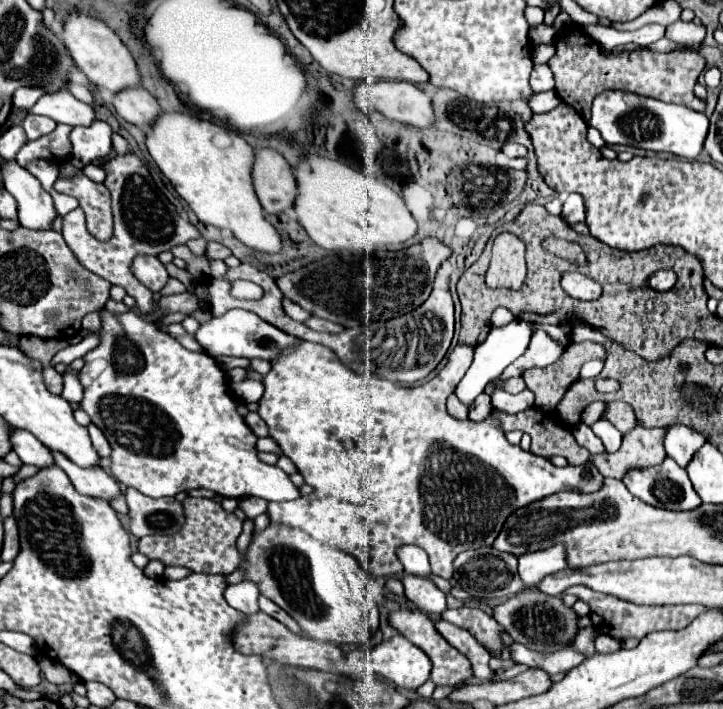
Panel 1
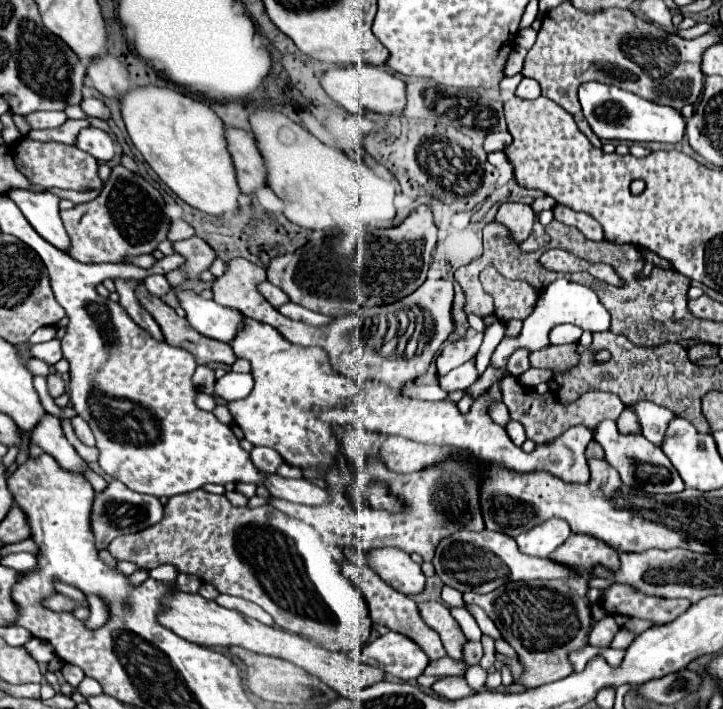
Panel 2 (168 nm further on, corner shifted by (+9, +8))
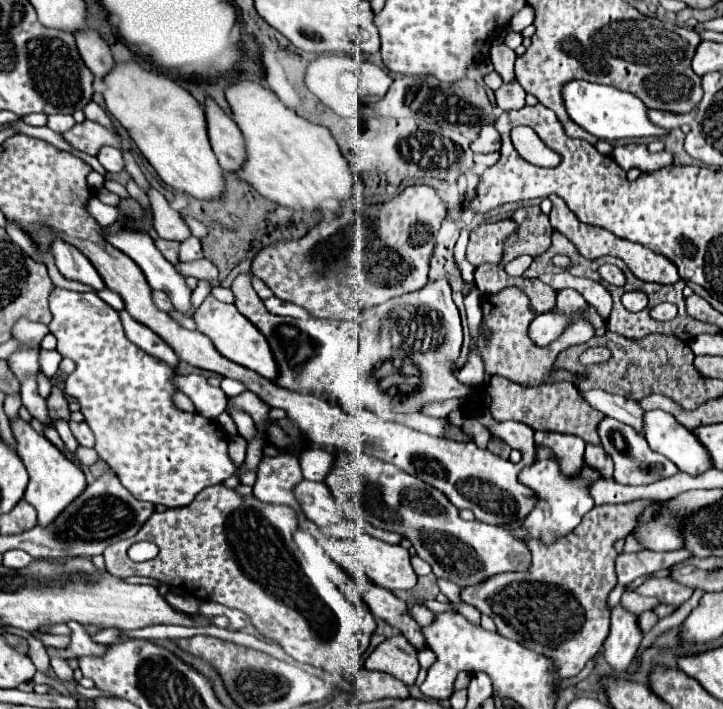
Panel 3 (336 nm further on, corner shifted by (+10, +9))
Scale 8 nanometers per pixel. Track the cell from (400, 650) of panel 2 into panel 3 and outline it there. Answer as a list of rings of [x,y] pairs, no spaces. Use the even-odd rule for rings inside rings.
[[[403,635],[389,637],[377,645],[375,651],[367,657],[365,667],[389,673],[405,685],[413,685],[421,669],[417,661],[417,649]]]

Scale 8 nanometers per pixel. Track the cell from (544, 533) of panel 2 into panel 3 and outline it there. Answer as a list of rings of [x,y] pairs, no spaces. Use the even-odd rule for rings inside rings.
[[[537,449],[537,463],[531,467],[525,467],[519,475],[519,481],[527,487],[531,487],[537,497],[541,499],[537,503],[537,507],[529,513],[529,517],[523,521],[523,529],[527,531],[527,535],[531,539],[539,539],[545,545],[553,545],[557,539],[561,539],[563,535],[567,535],[569,531],[573,531],[579,523],[581,517],[593,509],[593,499],[589,497],[589,493],[585,491],[585,487],[593,481],[599,479],[599,473],[589,469],[587,465],[583,467],[581,477],[577,479],[569,479],[565,475],[559,473],[559,467],[555,463],[555,459],[551,457],[551,453],[547,449]]]

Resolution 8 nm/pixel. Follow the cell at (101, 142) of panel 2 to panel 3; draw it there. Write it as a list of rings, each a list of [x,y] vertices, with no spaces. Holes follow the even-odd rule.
[[[101,147],[101,151],[97,153],[97,159],[107,173],[123,171],[123,155],[117,147]]]

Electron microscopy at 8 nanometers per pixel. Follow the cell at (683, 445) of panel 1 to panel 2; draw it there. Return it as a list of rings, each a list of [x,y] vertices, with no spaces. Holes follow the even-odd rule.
[[[640,400],[636,404],[630,404],[628,408],[636,412],[644,438],[654,444],[660,444],[662,432],[666,430],[666,420],[670,420],[672,412],[668,408],[654,404],[654,402],[648,402],[648,400]]]

